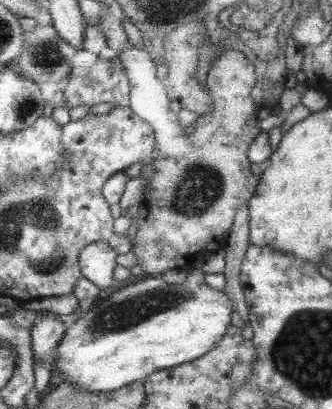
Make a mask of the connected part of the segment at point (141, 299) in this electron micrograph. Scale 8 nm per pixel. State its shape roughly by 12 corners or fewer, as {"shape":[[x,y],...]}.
{"shape":[[200,265],[146,279],[65,331],[56,369],[115,392],[207,356],[233,301]]}

